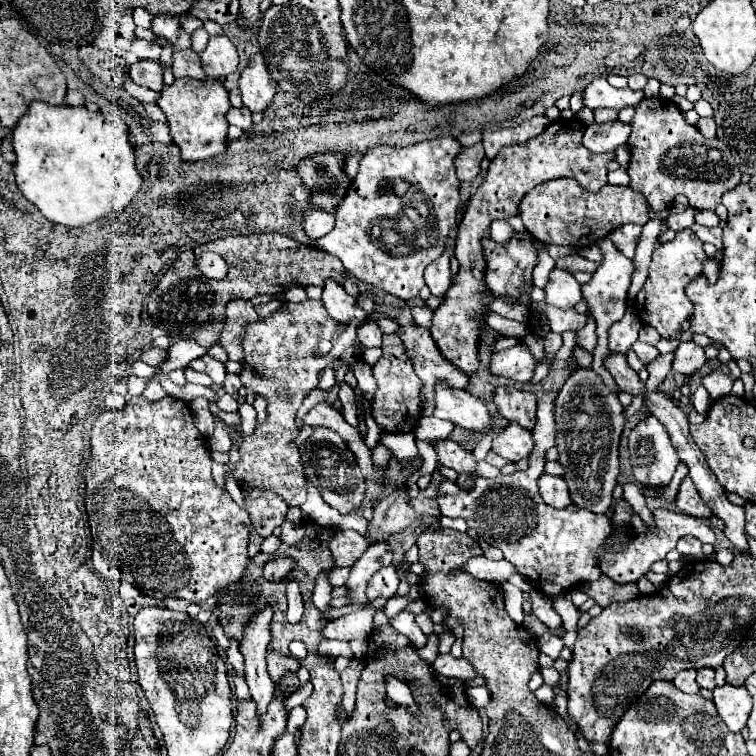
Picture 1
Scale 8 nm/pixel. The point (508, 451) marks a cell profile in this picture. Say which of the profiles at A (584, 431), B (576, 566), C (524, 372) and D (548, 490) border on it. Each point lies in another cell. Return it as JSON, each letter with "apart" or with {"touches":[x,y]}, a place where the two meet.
{"A":"apart","B":{"touches":[532,444]},"C":"apart","D":"apart"}

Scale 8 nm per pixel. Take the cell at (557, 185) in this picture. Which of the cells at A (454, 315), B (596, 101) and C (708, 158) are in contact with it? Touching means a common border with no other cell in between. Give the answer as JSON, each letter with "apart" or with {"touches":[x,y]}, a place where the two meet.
{"A":{"touches":[556,178]},"B":"apart","C":{"touches":[639,192]}}

